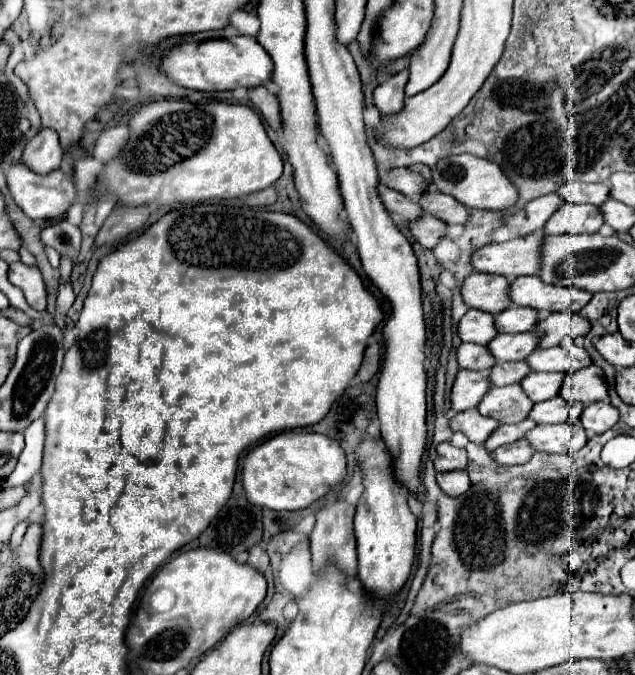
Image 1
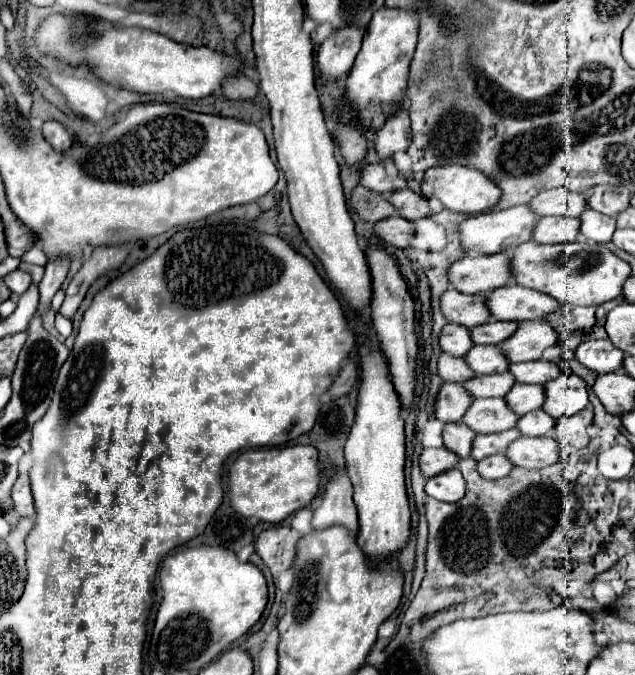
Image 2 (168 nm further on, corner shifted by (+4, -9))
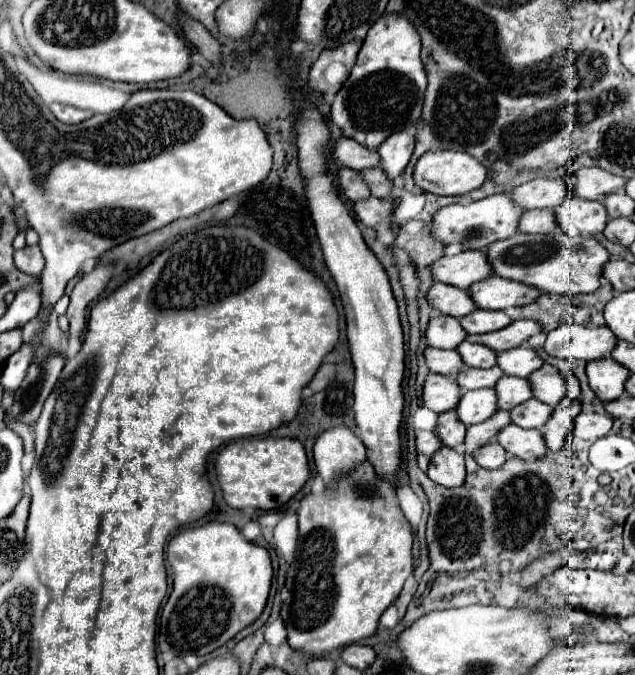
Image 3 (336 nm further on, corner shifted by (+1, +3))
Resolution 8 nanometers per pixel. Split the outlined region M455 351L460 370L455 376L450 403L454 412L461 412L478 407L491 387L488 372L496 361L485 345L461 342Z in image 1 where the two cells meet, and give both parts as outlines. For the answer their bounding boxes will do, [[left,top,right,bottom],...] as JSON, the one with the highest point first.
[[455,342,496,373],[450,369,491,412]]

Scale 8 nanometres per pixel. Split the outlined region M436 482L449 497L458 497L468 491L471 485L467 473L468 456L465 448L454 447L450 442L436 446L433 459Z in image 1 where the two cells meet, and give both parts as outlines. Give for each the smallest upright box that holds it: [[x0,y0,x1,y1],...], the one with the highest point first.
[[433,442,468,472],[435,470,471,497]]

